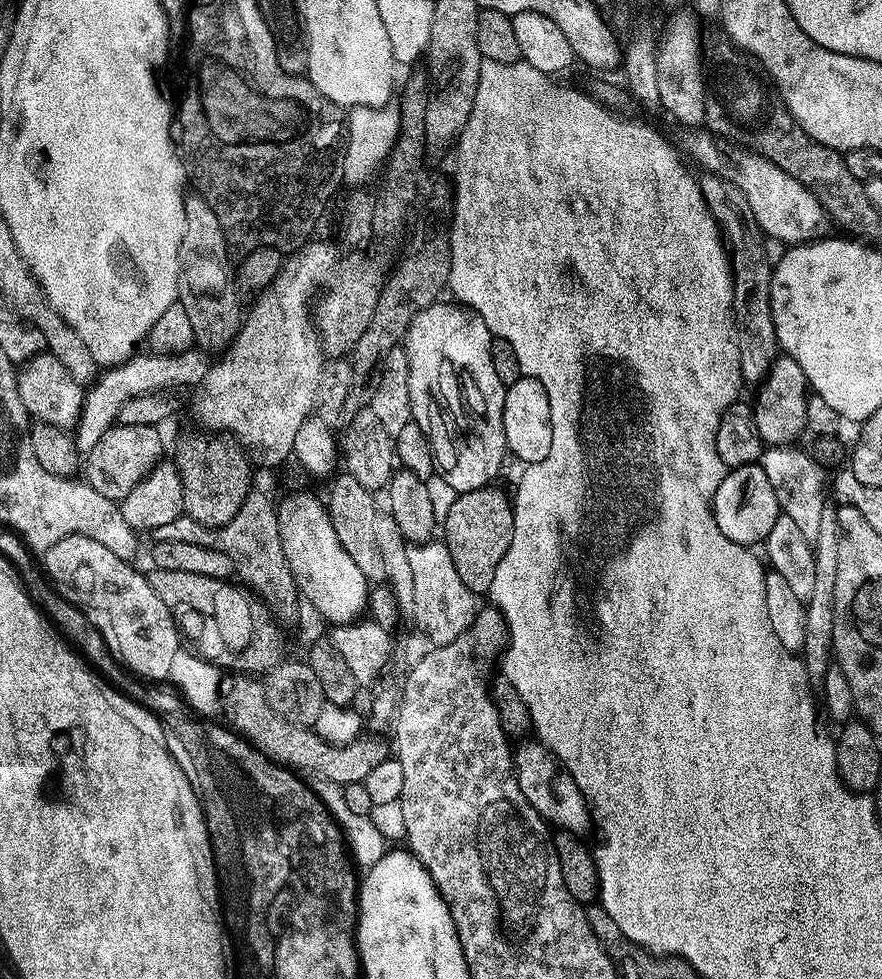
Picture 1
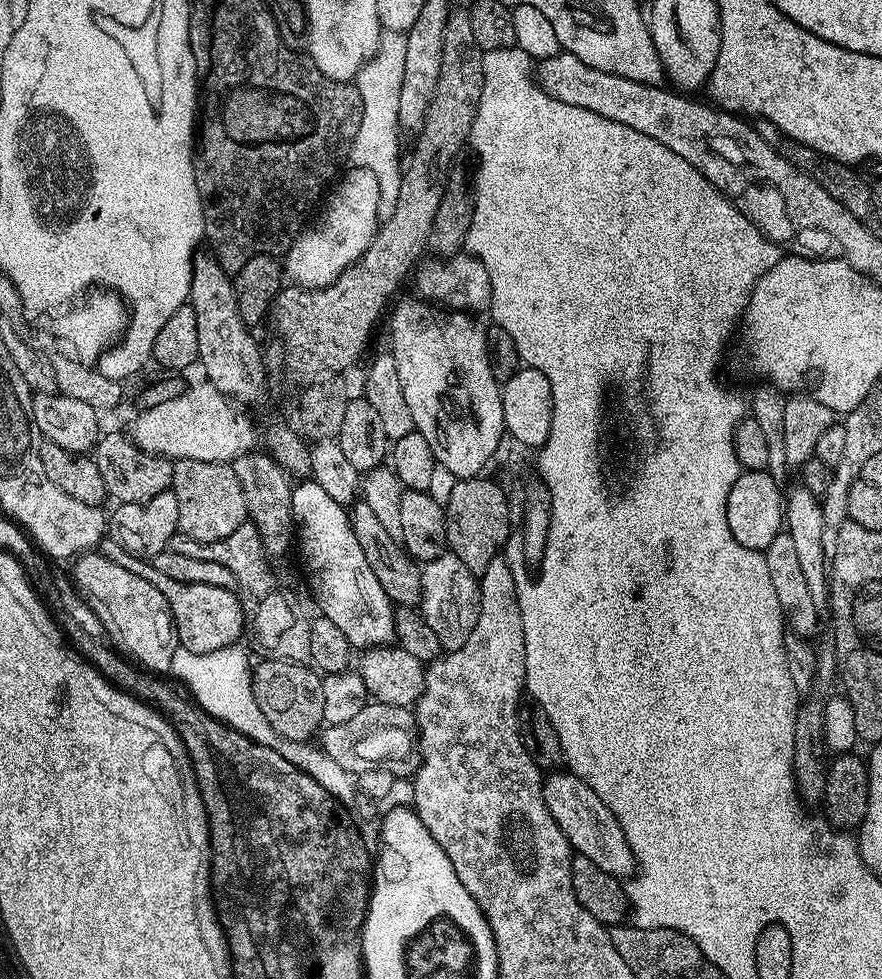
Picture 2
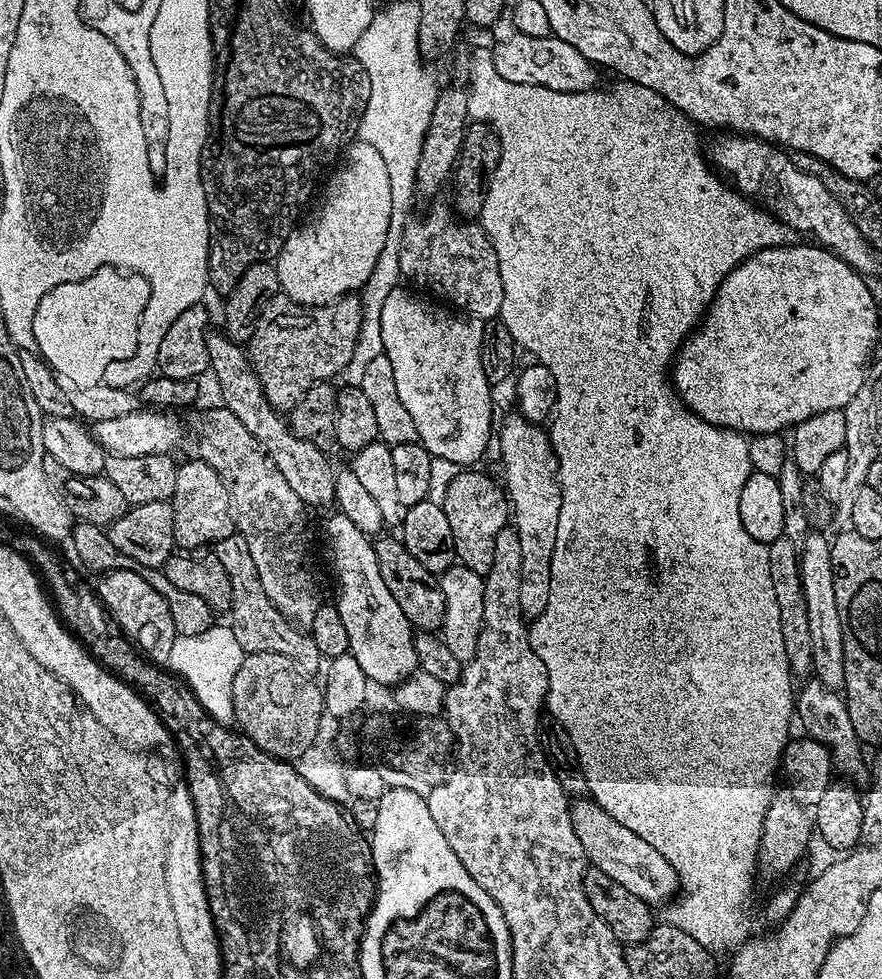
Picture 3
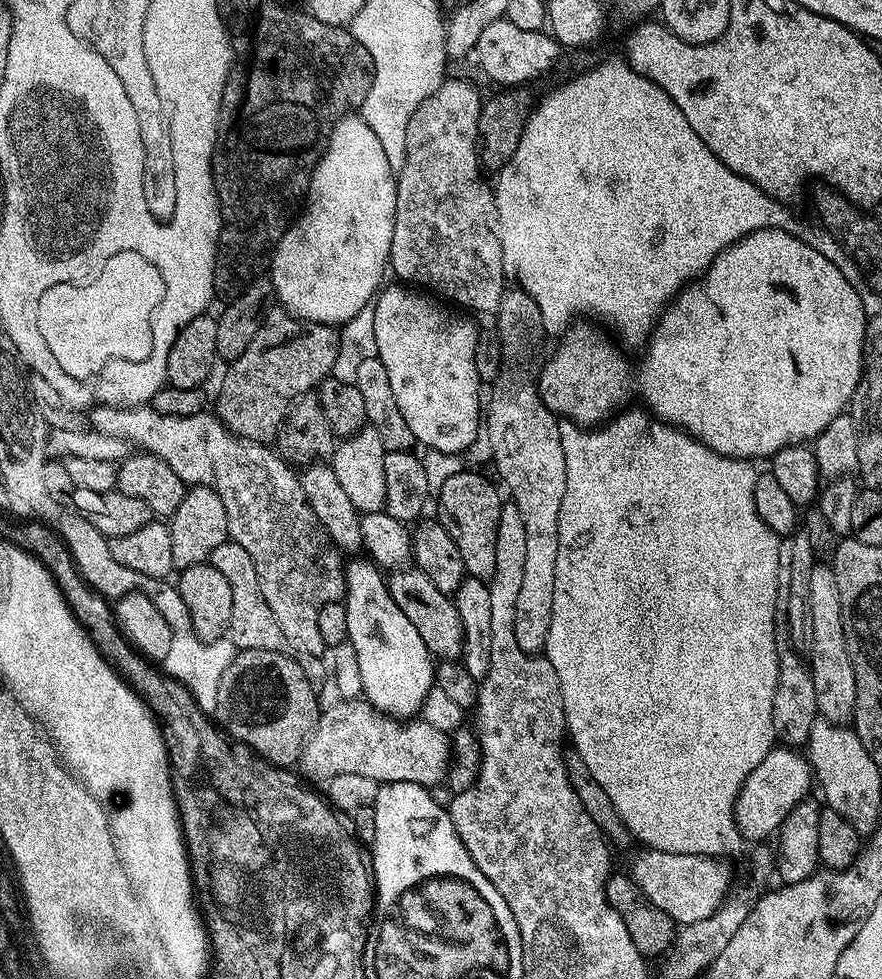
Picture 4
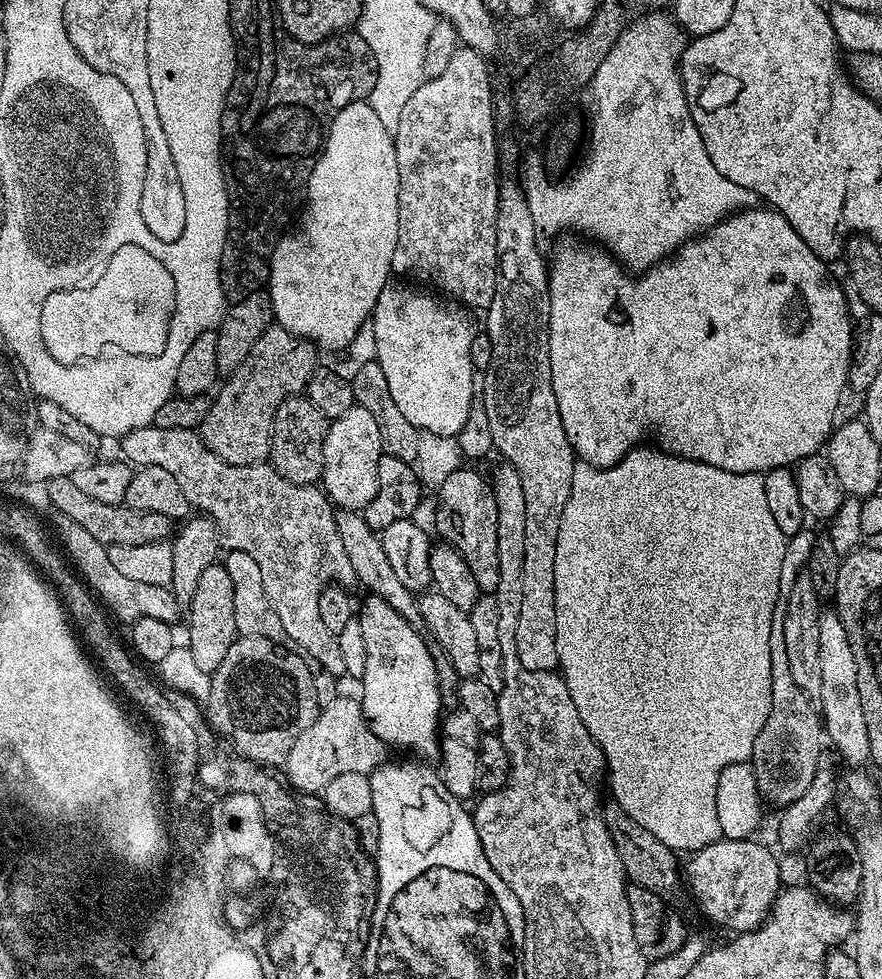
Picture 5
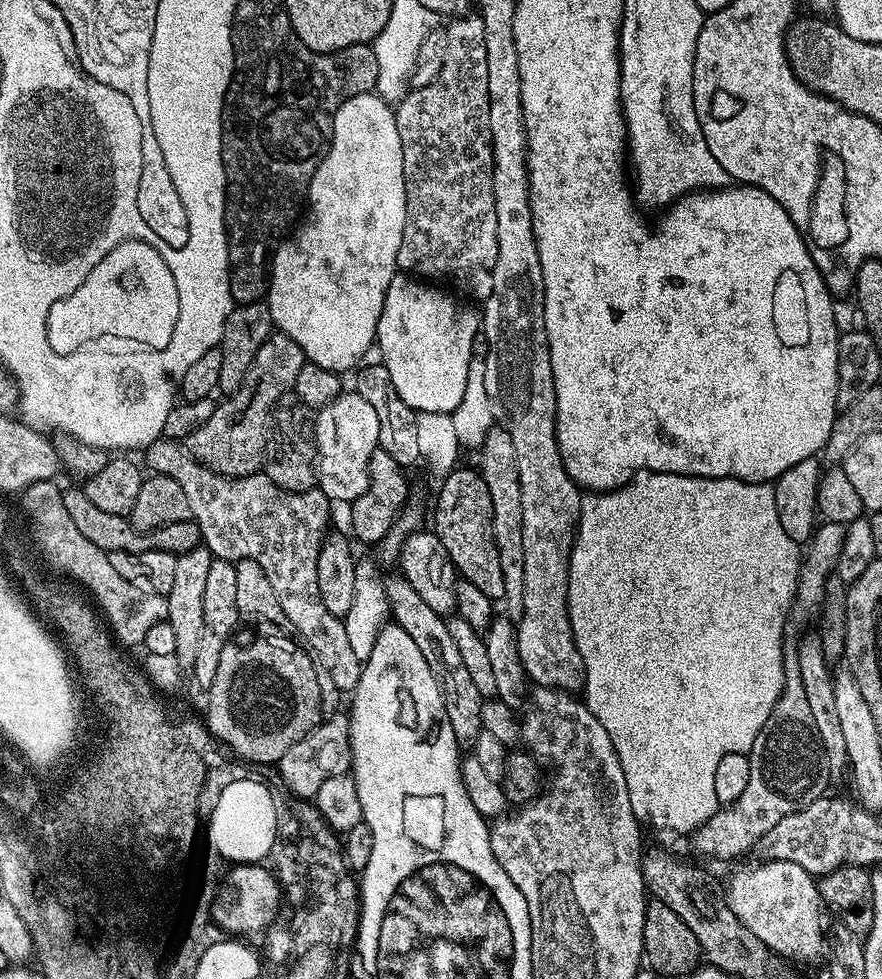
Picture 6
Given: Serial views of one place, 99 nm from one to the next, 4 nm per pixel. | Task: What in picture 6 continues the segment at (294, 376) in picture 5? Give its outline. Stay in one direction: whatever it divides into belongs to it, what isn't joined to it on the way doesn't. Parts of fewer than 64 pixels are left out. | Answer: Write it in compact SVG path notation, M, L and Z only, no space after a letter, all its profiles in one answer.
M276 330L258 346L248 375L250 382L217 403L214 414L186 441L188 453L218 476L255 476L263 469L270 435L270 417L280 399L295 389L298 370L306 363L304 352L285 332Z

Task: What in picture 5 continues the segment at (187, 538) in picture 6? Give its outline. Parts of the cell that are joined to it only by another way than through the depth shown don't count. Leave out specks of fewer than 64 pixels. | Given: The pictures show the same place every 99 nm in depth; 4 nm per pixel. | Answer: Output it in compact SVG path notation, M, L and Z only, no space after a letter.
M62 476L49 480L46 484L48 500L57 508L60 516L70 518L70 522L78 522L82 530L87 530L93 538L104 545L117 544L118 546L142 546L145 542L168 540L174 532L174 521L166 518L166 514L143 512L137 508L129 508L124 504L107 504L97 502L87 494L82 494L78 486L74 486L71 476Z

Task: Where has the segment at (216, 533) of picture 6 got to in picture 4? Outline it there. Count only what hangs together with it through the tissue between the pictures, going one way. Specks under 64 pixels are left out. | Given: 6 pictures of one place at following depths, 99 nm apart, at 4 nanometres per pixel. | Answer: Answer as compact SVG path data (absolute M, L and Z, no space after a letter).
M97 403L93 412L87 413L88 423L94 431L100 431L102 434L113 435L114 438L120 438L129 446L135 446L137 449L152 453L153 456L162 458L178 478L182 478L185 486L203 486L212 488L222 498L222 506L226 506L226 518L228 519L228 535L238 546L246 546L246 551L254 558L256 573L262 586L262 598L266 598L266 606L274 610L274 618L278 618L278 626L282 626L282 634L286 634L288 648L301 656L323 657L326 652L326 645L322 642L322 634L318 634L318 610L322 610L324 604L329 603L330 598L340 598L344 595L346 581L344 578L344 569L346 567L345 557L339 548L333 544L326 530L318 522L314 510L310 510L310 502L300 485L300 478L297 469L289 464L279 451L273 450L269 445L259 444L253 440L243 440L241 436L236 436L220 421L220 417L215 414L209 414L207 411L199 412L193 416L160 416L158 410L150 406L141 406L138 408L111 408L108 404Z

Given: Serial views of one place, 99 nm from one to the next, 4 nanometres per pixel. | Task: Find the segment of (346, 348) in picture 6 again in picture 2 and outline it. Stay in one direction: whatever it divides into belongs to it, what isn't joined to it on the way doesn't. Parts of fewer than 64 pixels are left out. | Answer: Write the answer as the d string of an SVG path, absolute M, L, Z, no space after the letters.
M364 172L353 173L336 192L324 223L311 235L304 236L296 247L287 250L286 272L292 275L291 283L301 288L324 288L333 284L359 256L364 255L376 236L381 212L382 189L377 179Z

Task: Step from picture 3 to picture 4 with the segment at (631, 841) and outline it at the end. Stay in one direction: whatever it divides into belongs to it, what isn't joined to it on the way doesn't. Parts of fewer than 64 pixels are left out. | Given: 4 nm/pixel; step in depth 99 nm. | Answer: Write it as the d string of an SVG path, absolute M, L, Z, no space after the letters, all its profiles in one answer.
M644 850L633 862L630 875L651 904L683 926L710 917L729 895L728 872L716 860L695 852Z

